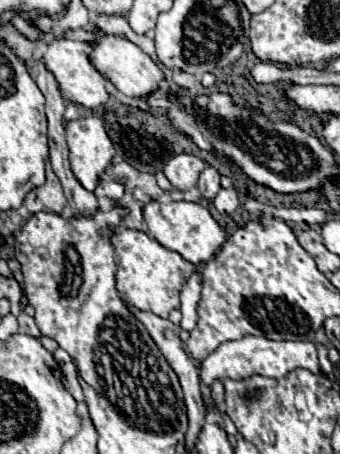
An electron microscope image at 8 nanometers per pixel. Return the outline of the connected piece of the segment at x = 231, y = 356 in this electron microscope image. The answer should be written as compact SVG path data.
M243 337L239 341L227 341L219 345L215 353L211 353L205 361L201 361L199 375L201 381L211 385L215 379L245 379L249 375L265 375L265 377L283 377L293 369L307 369L311 373L319 373L317 349L313 341L271 341L267 337Z

